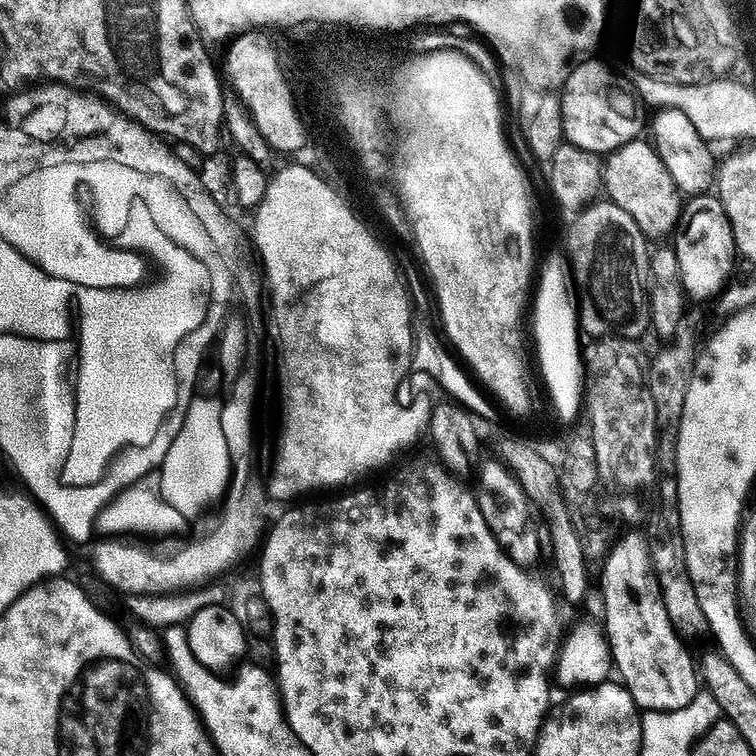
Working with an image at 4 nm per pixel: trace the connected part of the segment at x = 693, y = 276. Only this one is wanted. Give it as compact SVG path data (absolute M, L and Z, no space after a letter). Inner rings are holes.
M701 194L687 201L686 212L692 217L689 218L688 225L687 220L683 225L684 233L682 228L675 237L677 240L674 240L682 286L685 293L696 300L719 297L733 279L732 271L736 268L736 260L738 261L734 230L730 230L730 218L726 218L726 210L719 199L707 200L708 198L707 195Z

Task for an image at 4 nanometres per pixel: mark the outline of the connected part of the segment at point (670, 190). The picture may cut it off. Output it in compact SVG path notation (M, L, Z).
M644 138L631 140L622 147L614 149L613 152L607 153L603 161L604 183L602 188L606 196L608 192L607 199L611 203L622 206L622 210L626 210L626 214L630 214L634 222L638 222L642 234L648 237L649 241L660 242L663 241L660 240L663 236L670 235L671 237L681 223L682 193L676 187L674 178L670 178L670 170L666 170L655 147L647 139L645 140Z

